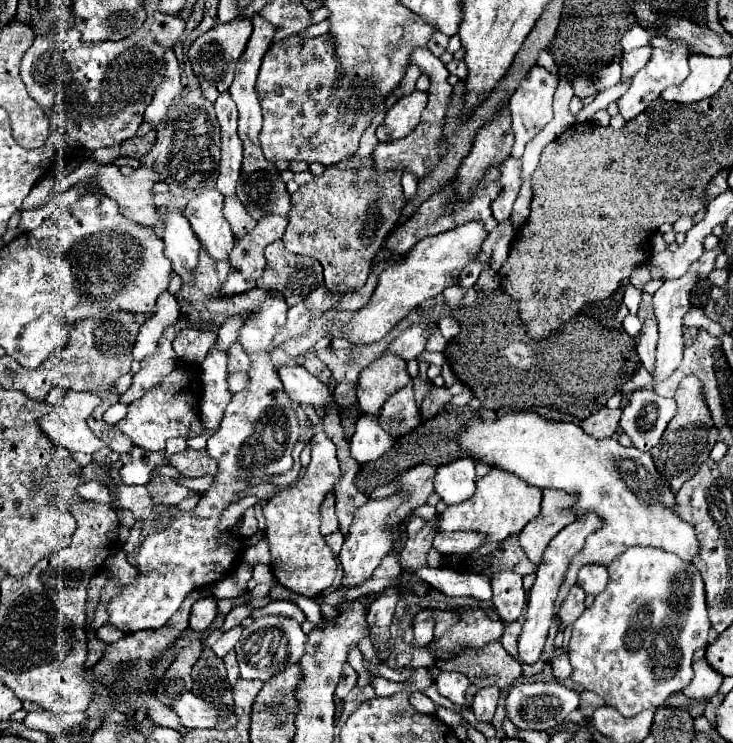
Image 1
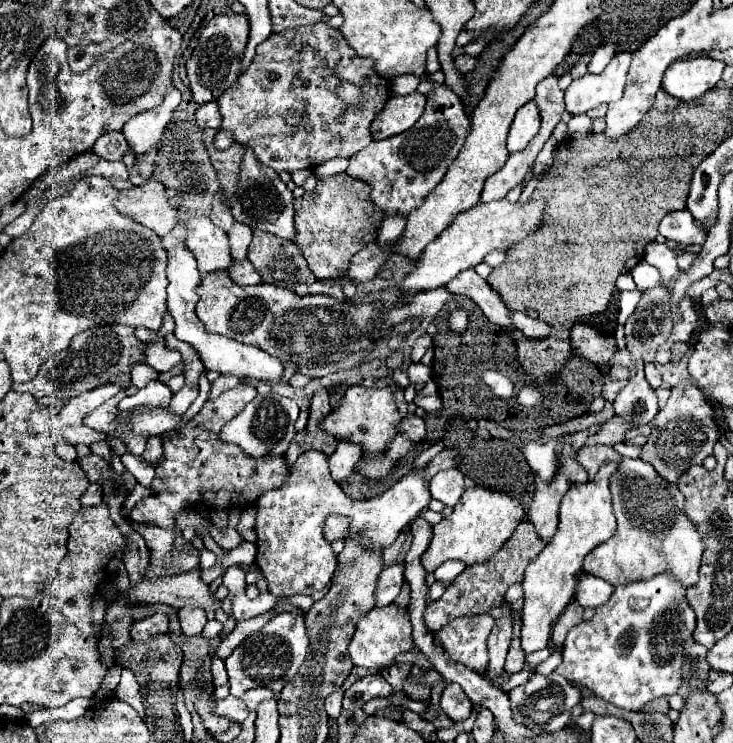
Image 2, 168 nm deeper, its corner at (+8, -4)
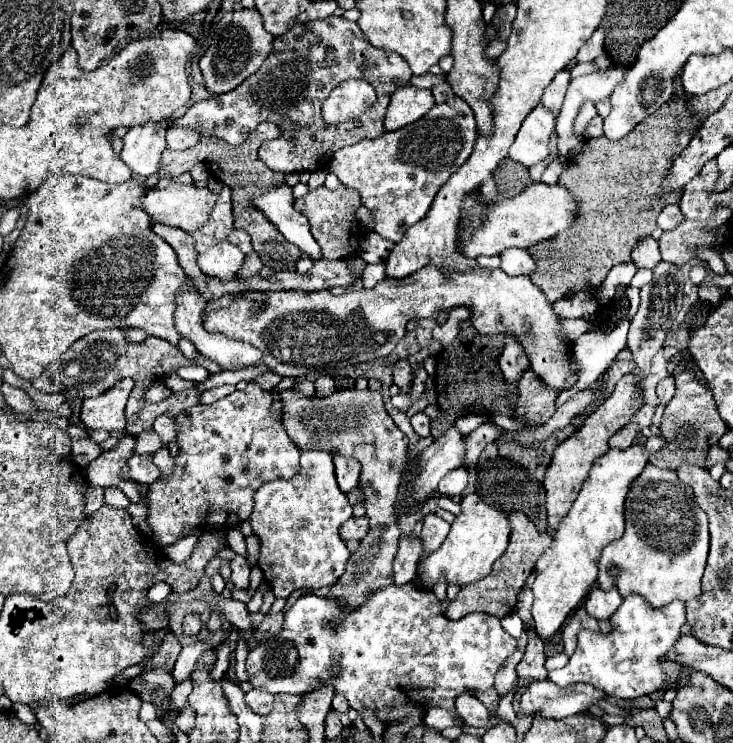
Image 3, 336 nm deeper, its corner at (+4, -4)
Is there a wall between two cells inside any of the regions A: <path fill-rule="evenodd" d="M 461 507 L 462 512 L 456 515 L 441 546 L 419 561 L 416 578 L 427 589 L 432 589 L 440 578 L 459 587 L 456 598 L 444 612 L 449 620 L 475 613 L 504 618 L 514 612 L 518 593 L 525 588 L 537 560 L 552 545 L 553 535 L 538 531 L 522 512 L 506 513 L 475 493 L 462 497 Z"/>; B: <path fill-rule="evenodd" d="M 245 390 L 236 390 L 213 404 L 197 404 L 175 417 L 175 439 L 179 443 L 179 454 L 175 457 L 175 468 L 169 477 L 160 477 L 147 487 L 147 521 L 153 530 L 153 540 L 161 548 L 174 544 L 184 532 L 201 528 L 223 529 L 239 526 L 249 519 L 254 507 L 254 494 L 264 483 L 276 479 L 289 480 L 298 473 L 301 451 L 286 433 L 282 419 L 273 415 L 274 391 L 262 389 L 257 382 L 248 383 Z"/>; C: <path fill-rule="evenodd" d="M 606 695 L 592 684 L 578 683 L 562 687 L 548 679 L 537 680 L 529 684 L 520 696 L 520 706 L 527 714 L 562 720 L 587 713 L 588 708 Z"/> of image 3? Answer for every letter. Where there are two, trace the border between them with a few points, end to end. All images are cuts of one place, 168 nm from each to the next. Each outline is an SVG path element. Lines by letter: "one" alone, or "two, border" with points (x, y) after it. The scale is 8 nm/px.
A: two, border (507, 513), (510, 534), (503, 553), (485, 576), (459, 587)
B: one
C: one

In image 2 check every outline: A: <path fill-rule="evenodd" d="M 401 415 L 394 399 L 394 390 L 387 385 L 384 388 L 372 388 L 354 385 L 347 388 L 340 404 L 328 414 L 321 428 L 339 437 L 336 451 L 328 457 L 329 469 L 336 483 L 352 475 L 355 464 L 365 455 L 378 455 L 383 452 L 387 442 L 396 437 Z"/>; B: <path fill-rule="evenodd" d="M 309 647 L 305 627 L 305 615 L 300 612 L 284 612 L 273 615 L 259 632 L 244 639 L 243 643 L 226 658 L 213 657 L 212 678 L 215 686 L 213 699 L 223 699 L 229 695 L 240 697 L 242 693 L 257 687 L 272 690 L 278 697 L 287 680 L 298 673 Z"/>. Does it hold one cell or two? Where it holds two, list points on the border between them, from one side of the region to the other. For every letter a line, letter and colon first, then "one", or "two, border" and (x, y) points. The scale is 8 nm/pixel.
A: two, border (339, 439), (345, 438), (359, 444), (365, 454)
B: two, border (225, 660), (224, 665), (230, 694)

